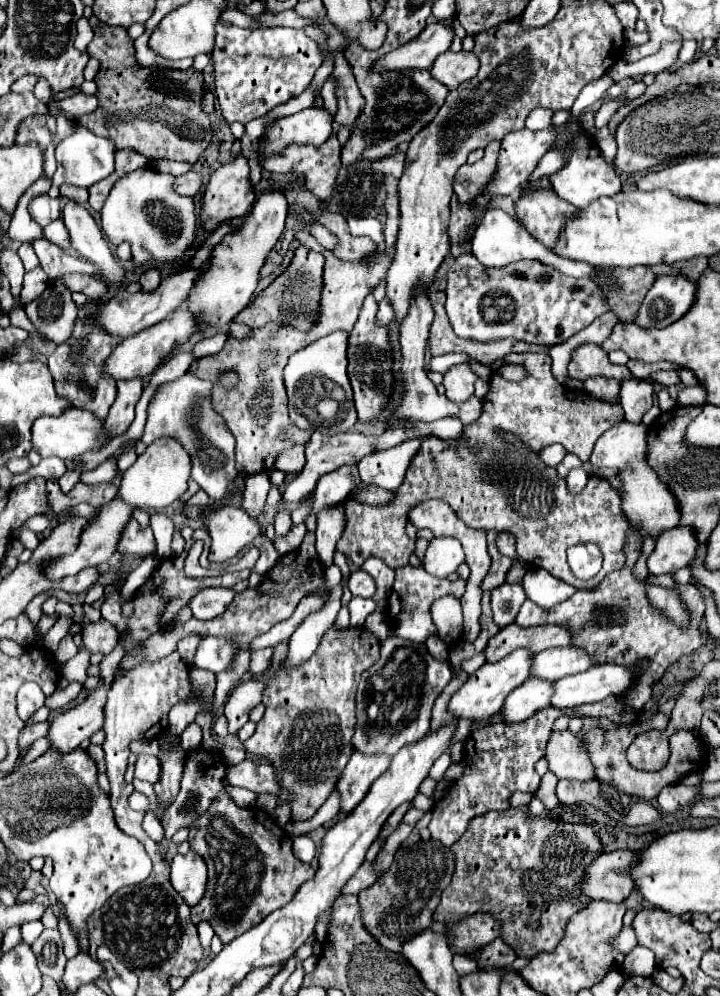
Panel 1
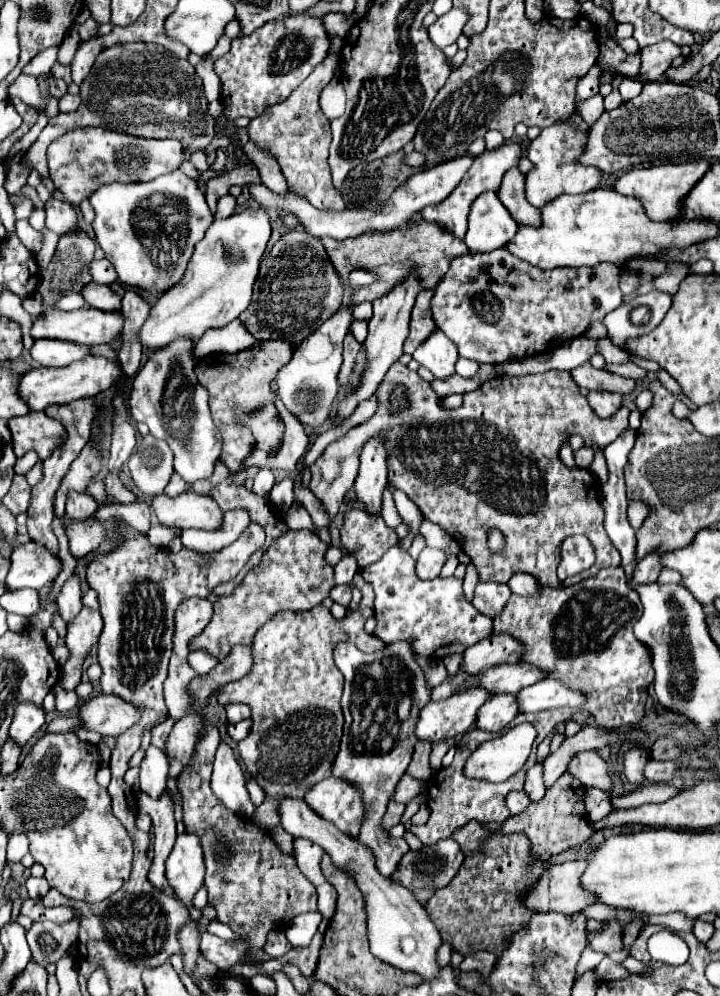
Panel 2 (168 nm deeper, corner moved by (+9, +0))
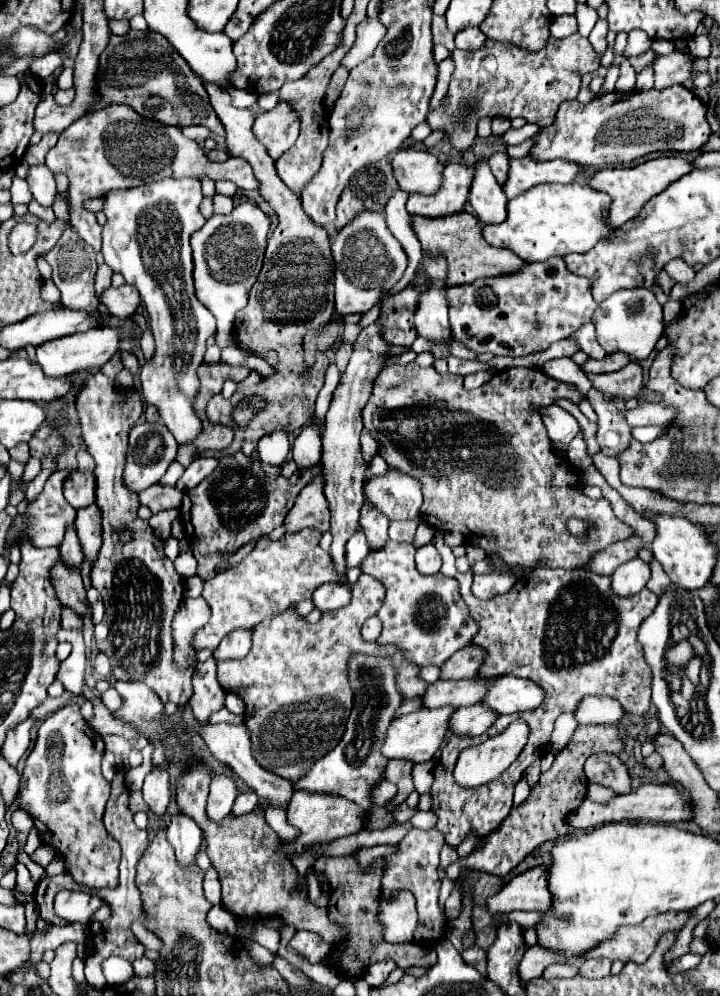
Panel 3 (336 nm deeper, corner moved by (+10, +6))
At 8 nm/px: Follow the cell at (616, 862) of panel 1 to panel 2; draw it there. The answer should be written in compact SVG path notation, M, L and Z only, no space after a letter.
M574 860L574 862L564 862L564 864L552 866L542 876L542 880L538 880L538 884L534 886L534 892L530 892L524 898L524 904L528 904L528 908L532 908L534 912L562 912L562 914L576 914L576 912L582 912L584 908L596 904L594 894L588 892L580 882L586 866L588 866L588 860Z

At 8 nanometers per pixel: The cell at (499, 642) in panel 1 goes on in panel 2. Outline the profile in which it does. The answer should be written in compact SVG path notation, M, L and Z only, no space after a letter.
M490 634L486 638L482 638L480 642L476 642L474 646L466 648L464 652L464 660L462 660L462 670L466 670L468 674L480 674L492 666L504 664L504 662L518 662L518 658L522 656L524 648L522 644L506 634Z

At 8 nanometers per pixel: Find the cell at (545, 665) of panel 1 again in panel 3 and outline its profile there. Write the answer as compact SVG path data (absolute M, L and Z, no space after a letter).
M473 678L473 680L437 680L427 686L425 694L421 696L423 708L461 708L461 706L473 706L481 702L481 682L487 682L487 678Z

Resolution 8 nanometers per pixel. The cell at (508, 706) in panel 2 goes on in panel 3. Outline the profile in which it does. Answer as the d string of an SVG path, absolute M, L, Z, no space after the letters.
M475 704L461 710L455 710L449 720L449 732L455 736L481 736L489 726L497 720L497 714L491 710L485 710L485 706Z

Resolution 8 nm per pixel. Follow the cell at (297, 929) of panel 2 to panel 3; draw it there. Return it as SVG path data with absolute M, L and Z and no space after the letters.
M310 867L307 870L306 880L308 886L308 898L311 903L316 903L317 899L320 896L320 887L316 880L315 869L314 867Z

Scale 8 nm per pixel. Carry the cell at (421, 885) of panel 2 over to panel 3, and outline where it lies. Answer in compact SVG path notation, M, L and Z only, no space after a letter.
M595 724L577 726L569 744L557 754L551 770L541 772L541 778L531 788L531 794L527 796L527 800L511 810L511 816L499 826L497 832L487 836L487 842L481 850L473 850L469 858L453 862L447 868L447 876L455 880L461 874L461 868L479 870L479 872L487 872L493 876L507 876L539 844L571 834L573 828L569 828L565 818L569 812L577 810L577 806L587 796L587 778L583 774L585 760L597 752L609 752L609 754L623 752L625 748L623 740L625 736L617 726L595 726Z

